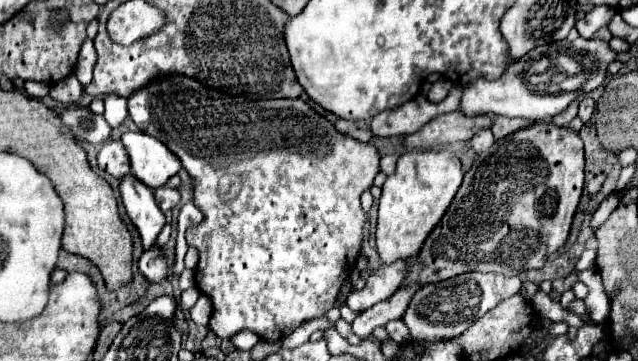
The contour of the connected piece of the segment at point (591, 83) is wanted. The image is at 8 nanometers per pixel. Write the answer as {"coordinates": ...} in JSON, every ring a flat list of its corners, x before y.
{"coordinates":[[576,38,574,42,570,42,570,50,574,52,584,52,584,54,590,54,594,58,594,64,596,64,596,72,594,72,594,78,590,78,584,86,582,86,582,92,588,94,590,90,594,88,600,88,606,80,606,74,608,74,608,66,616,60,616,52,608,46,606,40,584,40,584,38]]}

